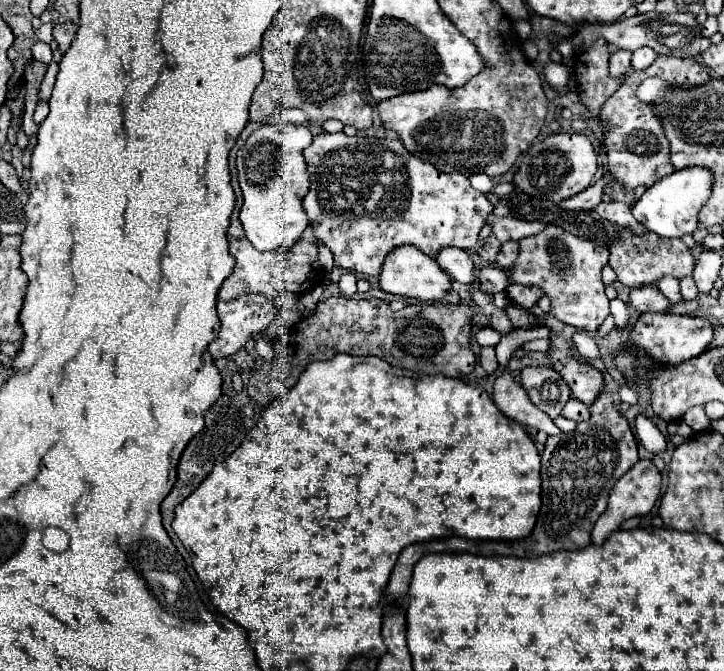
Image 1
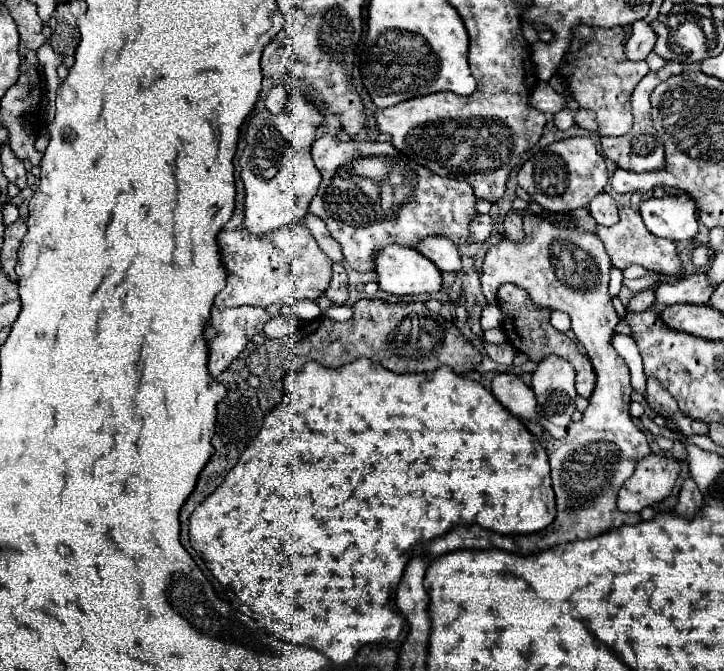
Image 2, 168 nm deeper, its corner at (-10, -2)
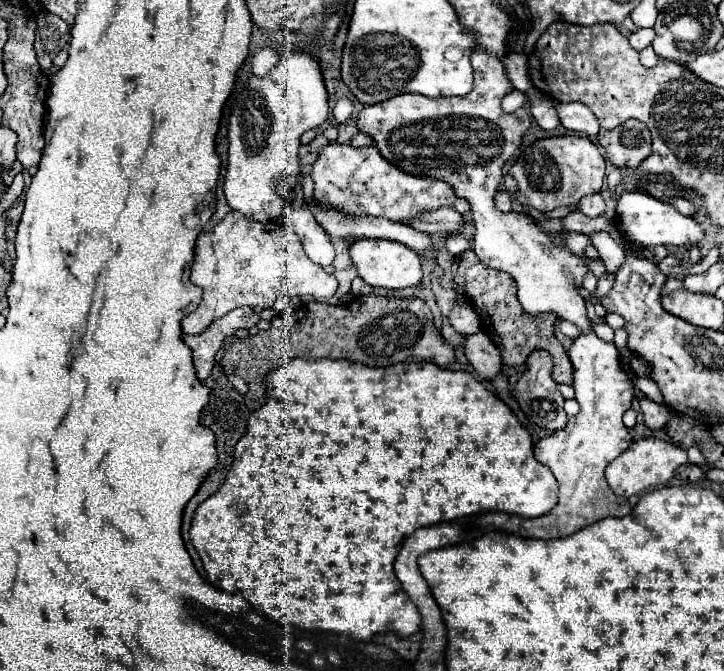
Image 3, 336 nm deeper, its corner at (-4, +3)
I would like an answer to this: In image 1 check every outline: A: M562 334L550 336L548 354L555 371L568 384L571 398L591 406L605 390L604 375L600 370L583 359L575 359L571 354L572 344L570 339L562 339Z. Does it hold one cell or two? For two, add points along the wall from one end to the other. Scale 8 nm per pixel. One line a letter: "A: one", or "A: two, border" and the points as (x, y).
A: one

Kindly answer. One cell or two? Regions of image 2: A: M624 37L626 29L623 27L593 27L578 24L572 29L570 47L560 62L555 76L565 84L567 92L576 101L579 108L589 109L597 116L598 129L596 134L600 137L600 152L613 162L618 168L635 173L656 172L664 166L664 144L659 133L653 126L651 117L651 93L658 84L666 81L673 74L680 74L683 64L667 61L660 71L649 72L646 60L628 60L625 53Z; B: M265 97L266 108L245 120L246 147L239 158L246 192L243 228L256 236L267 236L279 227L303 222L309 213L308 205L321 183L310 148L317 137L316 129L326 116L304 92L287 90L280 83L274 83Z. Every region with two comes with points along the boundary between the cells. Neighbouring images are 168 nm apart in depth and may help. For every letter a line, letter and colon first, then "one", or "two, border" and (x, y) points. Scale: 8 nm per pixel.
A: two, border (648, 71), (631, 92), (632, 123), (628, 130), (620, 136), (600, 137)
B: two, border (287, 90), (282, 110), (275, 113), (267, 108), (265, 109)

